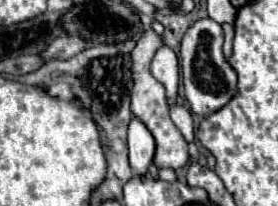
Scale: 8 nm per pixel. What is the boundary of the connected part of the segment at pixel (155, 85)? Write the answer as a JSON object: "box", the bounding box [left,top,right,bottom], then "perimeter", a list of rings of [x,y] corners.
{"box":[130,31,188,169],"perimeter":[[[144,31],[144,35],[136,41],[136,47],[132,49],[132,91],[130,91],[130,109],[132,113],[144,121],[144,125],[150,129],[150,133],[156,139],[156,153],[154,153],[154,165],[156,167],[168,167],[168,169],[180,169],[188,163],[188,145],[184,141],[184,137],[180,135],[180,131],[176,129],[176,125],[170,119],[170,107],[168,107],[168,99],[166,99],[166,89],[160,81],[156,81],[150,73],[150,61],[154,57],[154,53],[162,47],[162,39],[152,31]]]}

